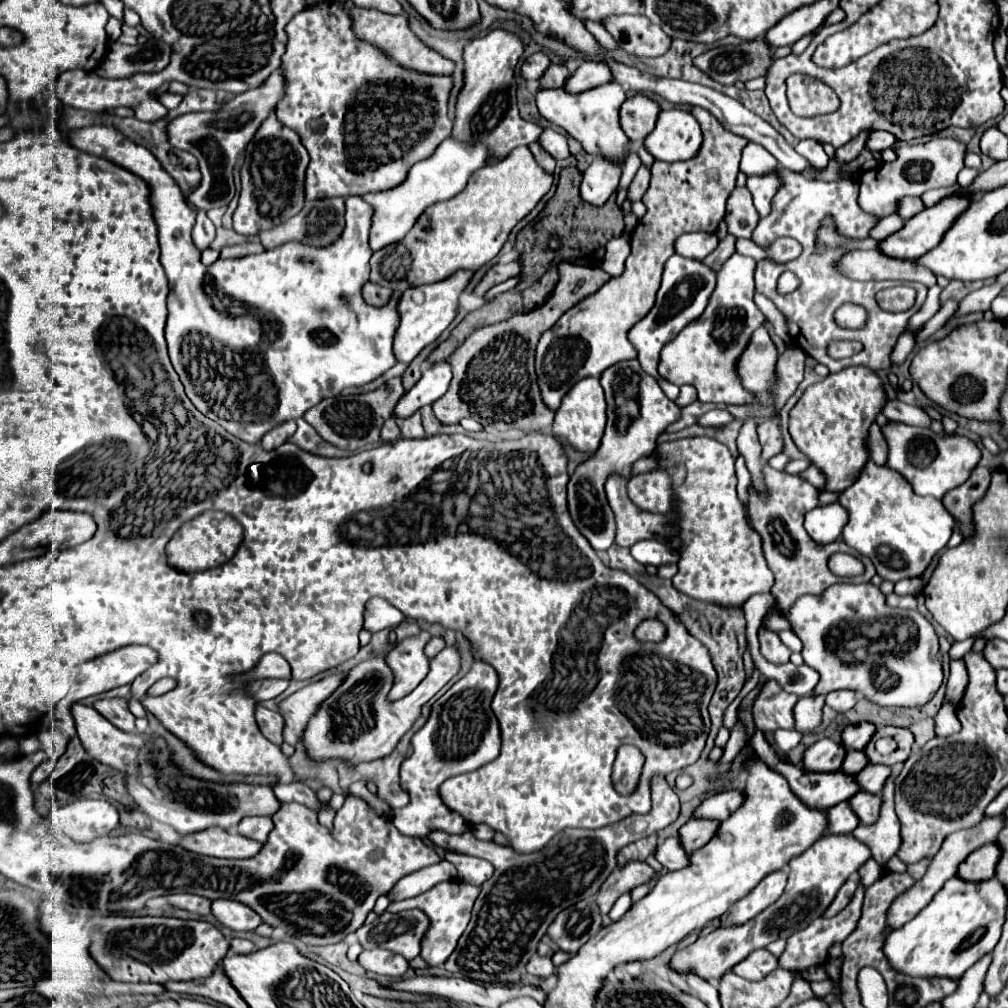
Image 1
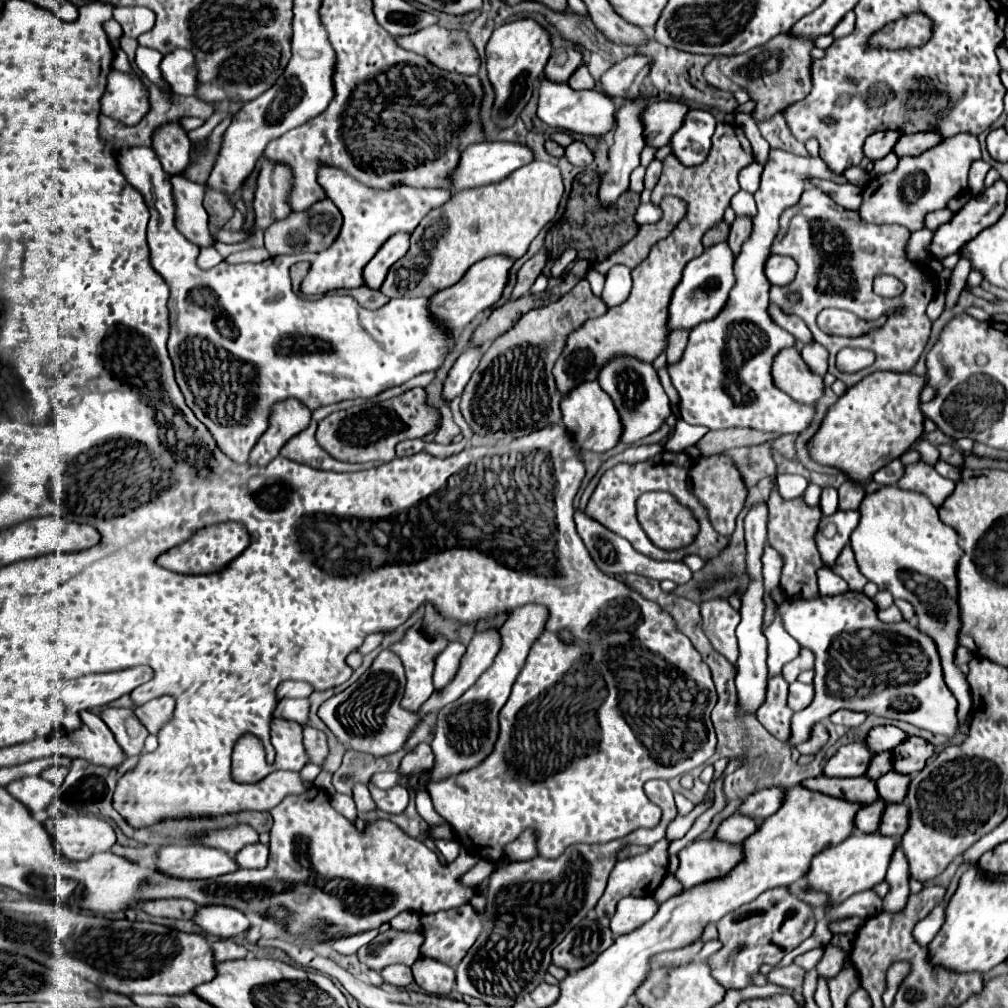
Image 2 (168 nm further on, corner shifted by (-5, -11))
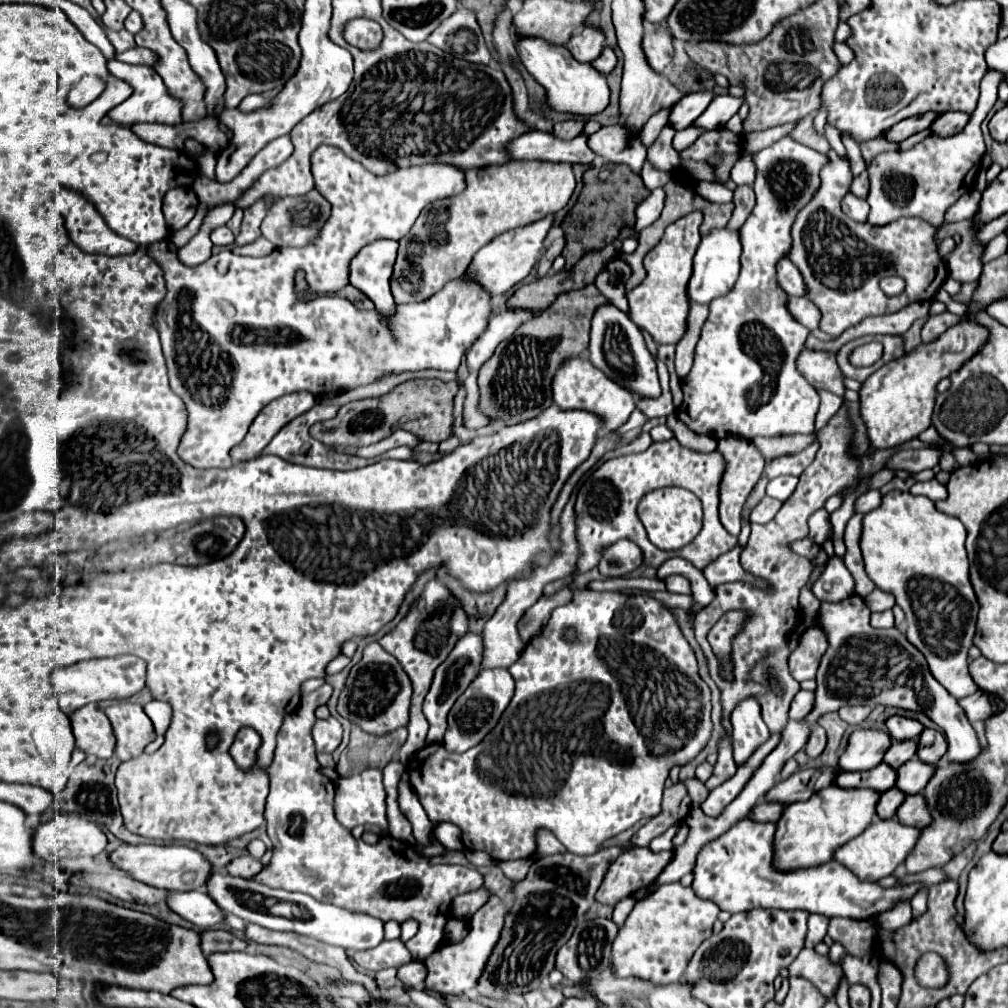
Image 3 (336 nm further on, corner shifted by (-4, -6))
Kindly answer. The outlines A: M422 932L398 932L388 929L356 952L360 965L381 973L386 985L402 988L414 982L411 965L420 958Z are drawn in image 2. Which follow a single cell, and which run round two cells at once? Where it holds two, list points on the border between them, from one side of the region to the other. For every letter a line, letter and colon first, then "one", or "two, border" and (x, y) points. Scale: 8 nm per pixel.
A: two, border (410, 967), (401, 963), (392, 963), (387, 965), (381, 972)

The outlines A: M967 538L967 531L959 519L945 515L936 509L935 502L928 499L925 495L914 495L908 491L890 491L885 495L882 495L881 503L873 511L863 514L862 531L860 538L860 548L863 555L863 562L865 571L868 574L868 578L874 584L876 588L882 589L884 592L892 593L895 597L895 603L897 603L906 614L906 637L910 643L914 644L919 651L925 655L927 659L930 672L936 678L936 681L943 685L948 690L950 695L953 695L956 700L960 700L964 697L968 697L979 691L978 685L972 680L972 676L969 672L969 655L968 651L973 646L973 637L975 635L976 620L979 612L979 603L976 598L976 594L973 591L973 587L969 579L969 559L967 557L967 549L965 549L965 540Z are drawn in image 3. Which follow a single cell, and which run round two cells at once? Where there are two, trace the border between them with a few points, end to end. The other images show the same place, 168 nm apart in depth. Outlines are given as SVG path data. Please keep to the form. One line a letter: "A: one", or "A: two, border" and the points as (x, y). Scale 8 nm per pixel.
A: one

